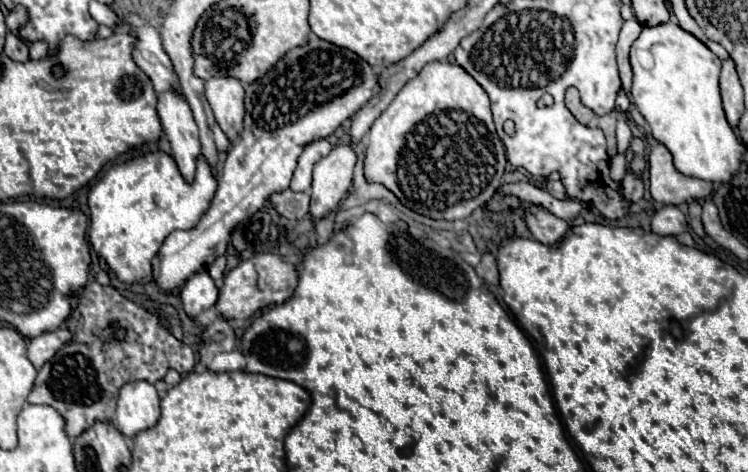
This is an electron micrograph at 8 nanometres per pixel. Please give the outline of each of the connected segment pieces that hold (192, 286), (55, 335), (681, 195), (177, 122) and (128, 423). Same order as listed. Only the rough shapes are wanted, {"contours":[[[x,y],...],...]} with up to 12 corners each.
{"contours":[[[206,272],[184,282],[184,312],[196,318],[216,304],[218,290]],[[68,328],[42,332],[28,344],[28,360],[42,368],[62,344],[70,342]],[[670,150],[650,152],[650,194],[680,206],[710,198],[712,184],[680,174]],[[176,92],[158,96],[158,116],[180,174],[192,184],[198,126]],[[152,384],[120,390],[114,426],[134,438],[160,418]]]}

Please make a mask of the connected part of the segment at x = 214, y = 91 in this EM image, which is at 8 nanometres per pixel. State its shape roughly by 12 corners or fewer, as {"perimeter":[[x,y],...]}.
{"perimeter":[[210,78],[206,98],[230,142],[244,120],[244,88],[234,78]]}

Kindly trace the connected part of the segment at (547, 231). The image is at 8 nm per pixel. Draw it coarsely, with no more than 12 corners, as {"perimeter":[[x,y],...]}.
{"perimeter":[[542,206],[526,208],[534,240],[558,244],[570,228]]}

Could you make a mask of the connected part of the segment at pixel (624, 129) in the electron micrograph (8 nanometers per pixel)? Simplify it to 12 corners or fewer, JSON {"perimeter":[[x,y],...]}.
{"perimeter":[[624,118],[617,121],[618,153],[626,153],[632,131]]}

